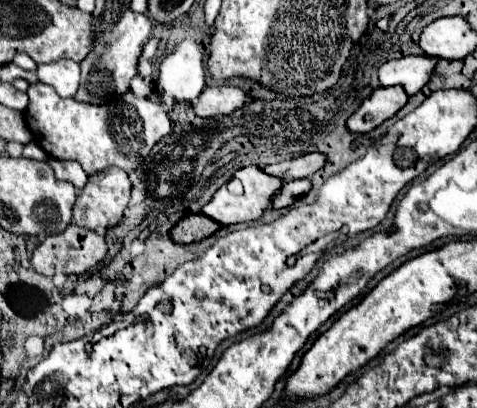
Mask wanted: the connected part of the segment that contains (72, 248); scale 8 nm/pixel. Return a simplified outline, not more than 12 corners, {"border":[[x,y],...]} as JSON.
{"border":[[70,223],[32,253],[40,275],[84,275],[106,259],[104,237]]}

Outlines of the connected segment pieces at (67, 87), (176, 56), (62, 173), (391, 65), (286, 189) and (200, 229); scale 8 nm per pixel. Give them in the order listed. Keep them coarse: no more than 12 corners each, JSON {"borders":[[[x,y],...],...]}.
{"borders":[[[74,61],[38,65],[38,81],[60,97],[72,97],[80,83]],[[184,39],[160,63],[158,85],[176,103],[204,89],[200,41]],[[76,161],[48,163],[56,179],[72,183],[76,189],[86,185],[88,175]],[[408,55],[380,67],[380,85],[418,93],[438,57]],[[310,179],[286,181],[272,199],[272,207],[294,205],[310,191]],[[188,215],[170,237],[176,243],[202,241],[220,229],[206,215]]]}

